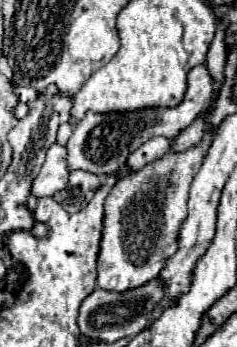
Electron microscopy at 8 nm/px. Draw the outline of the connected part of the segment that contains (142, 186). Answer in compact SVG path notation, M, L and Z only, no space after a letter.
M213 132L187 152L167 152L163 158L125 176L105 202L105 228L99 250L97 286L109 292L127 292L155 280L165 260L177 250L177 232L187 216L187 194Z

